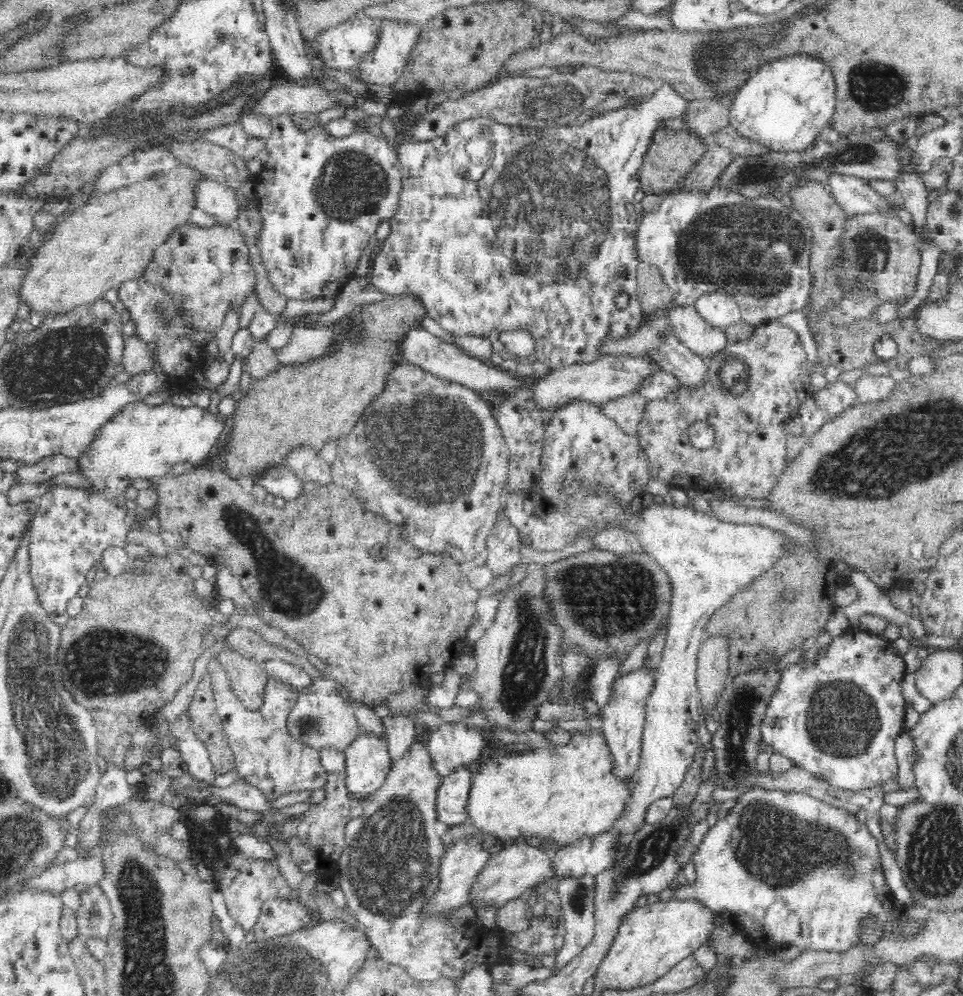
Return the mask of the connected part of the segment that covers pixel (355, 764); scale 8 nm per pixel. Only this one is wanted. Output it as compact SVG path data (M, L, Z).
M360 730L358 737L346 748L345 755L348 789L352 791L356 802L364 801L386 783L390 773L393 759L390 757L387 738L382 733Z

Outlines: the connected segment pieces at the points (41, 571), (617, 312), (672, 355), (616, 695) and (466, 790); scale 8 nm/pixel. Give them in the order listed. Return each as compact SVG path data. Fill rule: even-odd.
M170 401L162 406L148 406L143 403L131 403L120 410L110 422L104 424L98 432L98 438L91 444L90 450L78 458L80 473L90 486L88 489L76 486L56 486L52 492L44 494L36 501L38 512L29 528L29 571L40 606L47 612L54 624L62 626L70 615L67 605L70 599L78 596L78 590L85 583L86 573L95 562L99 562L102 552L111 546L126 547L129 524L127 522L125 494L128 484L138 478L164 475L176 463L184 462L197 465L208 456L214 442L228 427L227 418L220 410L210 410L202 406L174 406Z
M656 81L656 92L654 92L654 94L650 94L650 96L636 96L634 97L634 102L632 102L630 106L624 106L624 108L620 108L619 110L607 111L605 113L602 112L597 117L592 117L590 120L585 121L579 126L569 125L559 127L552 124L544 126L542 129L540 129L542 132L538 132L538 128L535 128L534 125L521 125L520 130L522 130L522 136L524 136L524 140L520 140L520 142L526 142L526 144L524 144L524 146L520 144L520 150L516 150L516 156L512 156L510 160L508 160L506 152L502 152L502 154L494 154L490 168L488 168L488 170L482 174L482 178L480 178L480 180L470 180L470 178L464 178L464 176L460 176L460 174L456 172L456 168L454 168L454 152L456 152L456 138L454 138L456 134L454 134L454 128L452 128L450 132L447 132L445 136L433 137L428 140L416 139L416 137L408 137L406 140L404 140L404 142L399 142L394 146L400 165L401 189L399 192L395 212L390 217L391 232L388 234L388 238L382 242L382 248L379 248L373 253L371 265L369 267L368 282L382 294L396 296L400 296L400 294L412 294L413 296L418 296L422 300L422 304L425 306L425 308L428 309L428 316L433 318L433 320L436 320L442 328L448 330L455 336L466 336L466 334L483 334L485 338L487 337L491 341L493 352L502 356L503 359L511 358L513 356L508 350L506 350L504 344L500 342L500 334L507 331L514 331L515 329L524 329L525 331L530 331L530 335L532 335L536 342L532 354L526 358L526 362L530 364L533 362L543 362L547 367L553 370L559 369L560 367L566 365L575 365L578 363L588 364L594 362L594 360L598 360L599 357L605 353L603 348L602 352L600 352L600 346L604 346L610 342L610 340L614 340L616 338L623 339L627 338L628 336L632 336L643 323L644 312L641 309L637 290L637 271L642 264L638 255L638 243L636 243L636 232L638 232L638 226L640 226L640 219L638 214L636 214L636 210L634 209L634 196L636 196L638 188L641 187L640 170L642 170L644 156L646 156L648 148L650 148L652 140L654 140L656 130L660 129L662 124L664 124L666 120L670 120L670 118L684 118L687 110L688 100L686 100L686 97L680 95L680 92L676 91L676 88L674 88L672 83L668 83L668 81ZM620 294L626 294L626 296L628 296L628 304L626 304L626 308L618 308L618 304L616 304L616 300L614 300L614 298L616 298L616 296L620 296Z
M672 334L660 348L650 352L664 370L676 375L689 390L700 390L708 384L707 359L678 341Z
M642 666L642 668L626 672L626 674L620 674L611 684L611 695L602 708L602 722L599 726L606 736L611 755L615 760L615 773L621 778L634 775L639 768L644 724L646 722L646 704L648 696L654 690L655 680L652 666L650 668Z
M468 765L460 766L453 774L443 778L442 785L438 789L437 812L439 821L449 827L462 825L462 822L467 822L470 819L468 806L475 769L476 767Z

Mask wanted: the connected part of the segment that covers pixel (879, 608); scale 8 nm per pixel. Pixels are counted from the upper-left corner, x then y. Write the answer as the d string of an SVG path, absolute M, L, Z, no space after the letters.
M858 569L849 572L850 582L857 591L857 598L849 605L842 607L852 629L857 629L860 618L864 615L878 615L891 620L896 625L906 624L909 626L916 620L916 613L908 614L900 608L896 608L890 601L890 597L868 578L868 575Z

